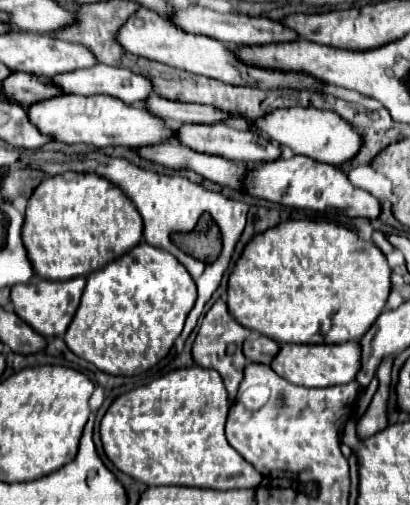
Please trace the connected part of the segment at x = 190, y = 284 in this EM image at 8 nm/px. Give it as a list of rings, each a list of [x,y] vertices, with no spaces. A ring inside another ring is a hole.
[[[140,242],[128,254],[116,258],[116,262],[110,262],[108,266],[92,272],[86,278],[82,302],[64,334],[64,342],[76,356],[92,362],[102,372],[114,376],[134,376],[152,368],[170,352],[174,340],[184,328],[184,320],[194,302],[196,284],[188,270],[170,252]]]

